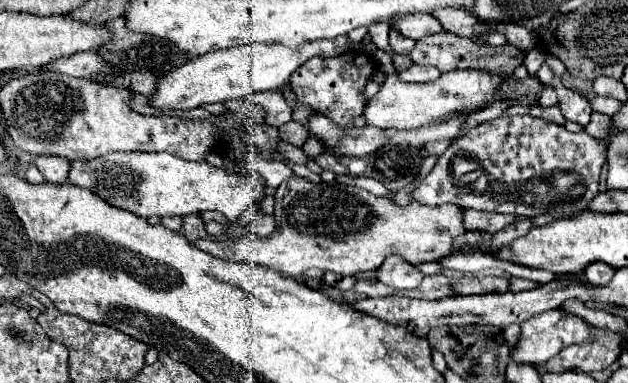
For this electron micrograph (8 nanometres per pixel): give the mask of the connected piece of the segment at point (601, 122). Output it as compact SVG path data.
M593 113L589 125L585 127L585 131L595 139L605 139L609 127L611 127L611 117L607 117L603 113Z

